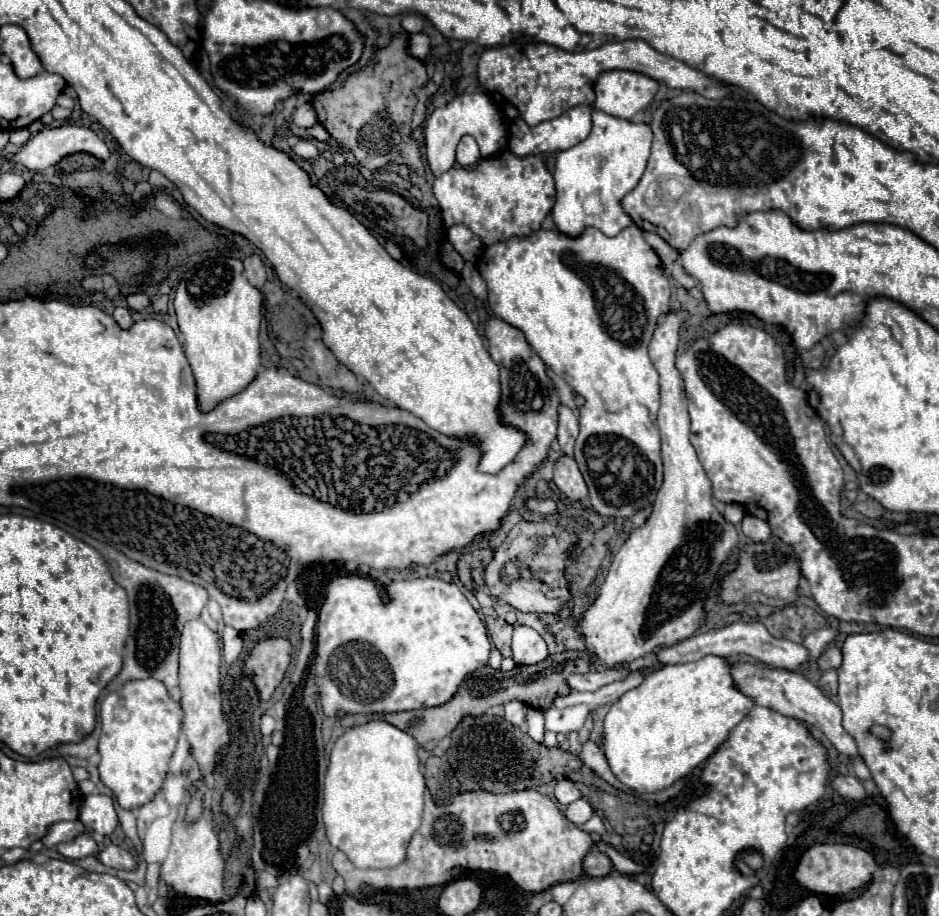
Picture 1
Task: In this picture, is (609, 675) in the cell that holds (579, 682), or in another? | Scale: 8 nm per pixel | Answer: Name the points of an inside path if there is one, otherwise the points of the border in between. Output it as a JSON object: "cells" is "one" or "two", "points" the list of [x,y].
{"cells":"one","points":[[589,686]]}

